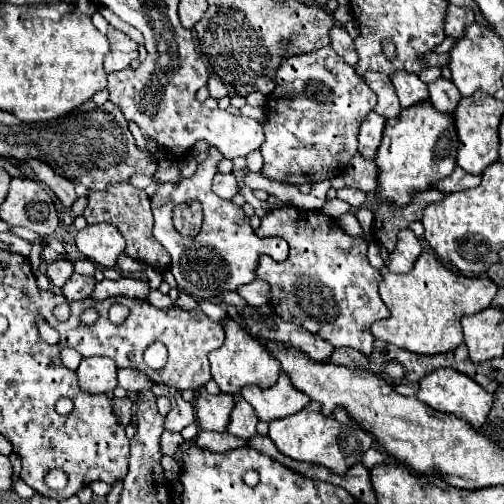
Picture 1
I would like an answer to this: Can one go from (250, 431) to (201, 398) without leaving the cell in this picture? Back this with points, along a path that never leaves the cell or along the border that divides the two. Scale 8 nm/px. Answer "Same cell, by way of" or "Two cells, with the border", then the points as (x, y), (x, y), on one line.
Two cells, with the border (227, 432), (228, 425), (230, 424), (230, 415), (231, 412), (234, 410), (235, 402), (237, 399)

